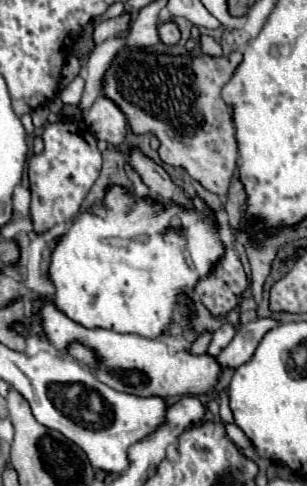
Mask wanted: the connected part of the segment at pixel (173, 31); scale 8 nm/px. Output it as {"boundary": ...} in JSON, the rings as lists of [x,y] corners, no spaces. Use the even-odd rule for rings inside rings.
{"boundary":[[[165,21],[159,27],[159,41],[163,45],[177,45],[179,39],[181,39],[181,31],[179,31],[179,27],[177,27],[175,21]]]}

